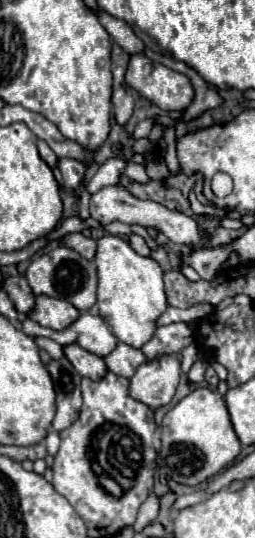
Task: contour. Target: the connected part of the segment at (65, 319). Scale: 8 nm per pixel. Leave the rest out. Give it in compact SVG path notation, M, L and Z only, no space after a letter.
M38 296L36 310L30 314L30 318L36 320L40 326L46 326L52 330L68 328L78 316L80 316L80 310L76 310L70 302L48 298L48 296Z

